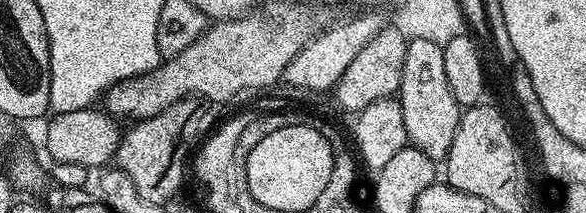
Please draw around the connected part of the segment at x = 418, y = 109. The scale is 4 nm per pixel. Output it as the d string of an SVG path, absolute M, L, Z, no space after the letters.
M415 38L406 43L399 99L409 144L423 150L423 154L427 154L427 158L434 162L444 161L451 150L451 142L455 142L455 130L459 130L463 109L455 102L451 86L447 86L447 70L443 67L443 47L424 38Z

